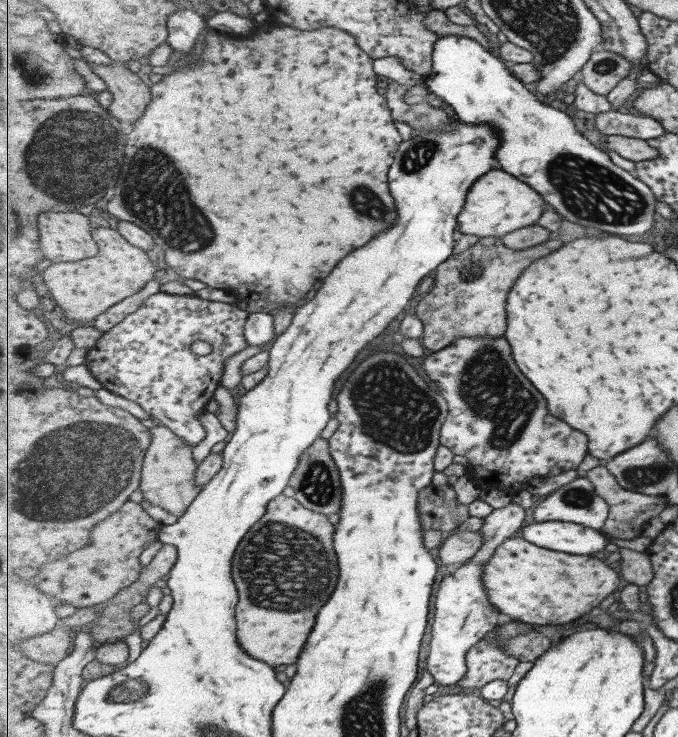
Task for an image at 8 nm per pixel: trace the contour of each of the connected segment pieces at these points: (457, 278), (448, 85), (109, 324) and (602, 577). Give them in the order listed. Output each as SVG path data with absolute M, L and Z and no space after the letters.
M490 236L481 238L461 254L453 254L436 268L434 286L415 307L417 317L424 323L424 336L420 339L424 350L431 353L447 348L461 337L505 336L511 288L525 268L559 248L563 248L563 240L557 240L556 236L541 245L519 251L509 249L501 238Z
M442 35L434 46L433 69L425 79L429 92L448 103L461 121L495 127L504 142L497 156L502 169L532 185L564 219L605 232L633 236L645 234L653 228L657 198L650 186L634 172L613 164L611 156L588 139L573 117L551 107L536 93L530 92L529 87L514 75L511 66L493 56L485 45L468 36Z
M156 279L145 285L144 290L138 292L136 295L130 296L128 299L122 300L119 304L115 304L100 314L95 322L95 329L102 333L107 333L113 329L117 324L120 324L129 316L133 311L139 310L148 298L151 298L154 294L160 293L162 285Z
M513 537L503 543L492 560L484 564L484 581L489 582L488 596L493 604L527 624L567 624L597 608L609 598L621 582L621 576L603 560L593 556L571 556L539 548L523 538Z

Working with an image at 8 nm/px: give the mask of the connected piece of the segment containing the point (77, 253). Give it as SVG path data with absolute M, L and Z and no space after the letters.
M50 211L42 213L38 217L41 254L43 260L51 262L73 262L73 260L85 260L98 256L99 245L93 234L91 220L89 216L83 216L79 212L70 211Z

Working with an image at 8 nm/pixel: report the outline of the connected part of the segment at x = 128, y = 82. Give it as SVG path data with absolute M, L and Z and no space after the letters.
M112 60L110 65L105 65L84 61L107 84L107 90L114 94L113 104L109 108L111 114L133 126L144 116L151 102L152 88L127 68L125 62Z

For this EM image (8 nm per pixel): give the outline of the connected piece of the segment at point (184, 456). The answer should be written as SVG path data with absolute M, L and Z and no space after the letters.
M157 421L150 431L153 433L153 442L150 444L149 452L146 452L140 484L143 499L176 517L183 516L203 488L195 482L198 466L193 458L193 446Z

